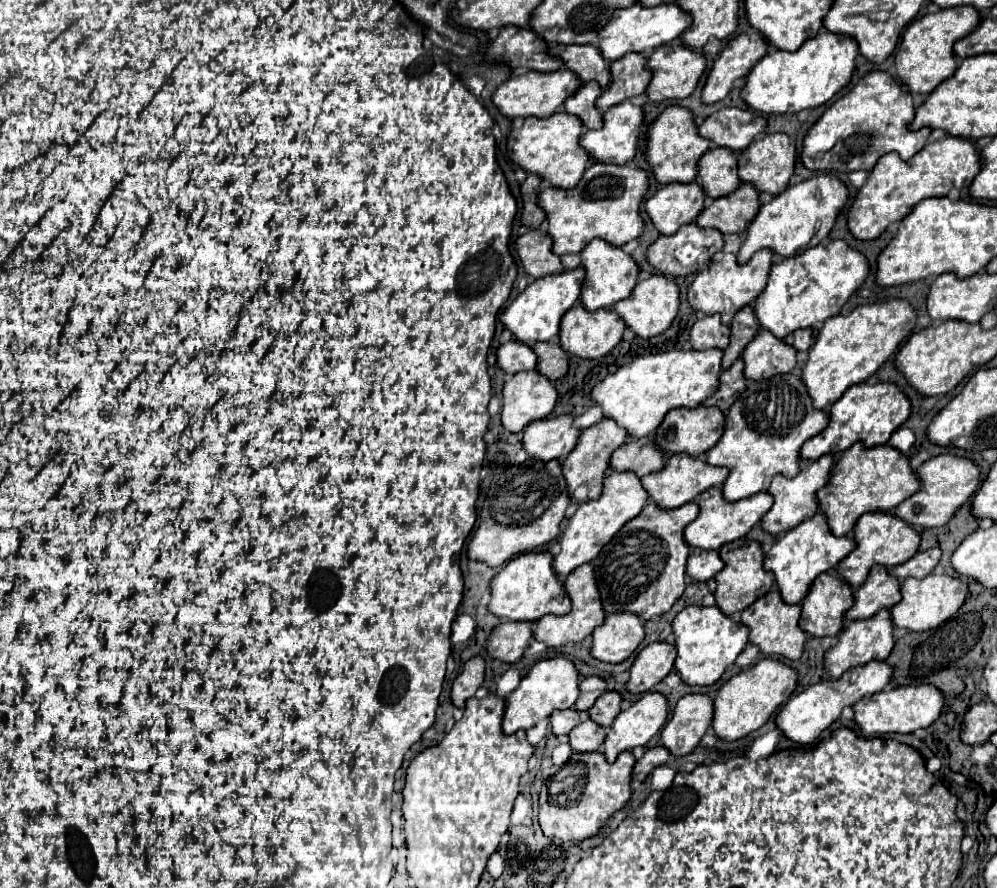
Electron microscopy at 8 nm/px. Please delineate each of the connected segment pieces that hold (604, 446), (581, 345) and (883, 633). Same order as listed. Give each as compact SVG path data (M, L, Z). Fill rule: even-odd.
M603 418L599 420L597 424L593 424L591 428L585 428L581 432L581 440L577 444L577 448L567 456L567 460L563 460L563 476L567 480L567 488L569 488L569 494L573 496L575 488L583 482L587 482L589 486L589 498L599 498L603 494L603 480L605 480L605 474L609 470L609 460L611 460L611 454L621 446L625 444L627 440L627 432L623 428L617 426L617 422L613 418Z
M577 304L573 306L561 320L561 346L569 352L575 354L579 358L601 358L605 354L609 354L621 340L623 340L623 332L627 330L625 322L617 316L615 310L597 310L597 312L589 312L585 306Z
M885 608L885 610L881 610L875 616L865 618L865 620L853 620L839 634L839 644L825 652L825 668L827 668L829 676L831 678L841 678L843 672L855 668L855 666L863 666L871 660L885 660L895 646L893 630L895 630L895 626L893 626L889 608Z

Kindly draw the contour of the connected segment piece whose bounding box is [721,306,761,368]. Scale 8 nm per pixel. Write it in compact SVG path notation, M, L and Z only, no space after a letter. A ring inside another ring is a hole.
M745 306L743 310L739 310L733 318L731 324L731 344L725 348L725 356L723 356L723 368L729 368L745 350L745 346L757 336L759 332L759 322L757 316L753 312L753 306Z

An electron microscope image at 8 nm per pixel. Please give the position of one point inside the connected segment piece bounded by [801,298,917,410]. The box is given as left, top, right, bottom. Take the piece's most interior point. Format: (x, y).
(849, 349)

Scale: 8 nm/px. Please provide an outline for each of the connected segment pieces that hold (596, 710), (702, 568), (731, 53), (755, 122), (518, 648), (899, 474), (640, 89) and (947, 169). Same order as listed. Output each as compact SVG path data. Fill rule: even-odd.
M615 690L605 692L601 698L597 698L593 708L589 708L591 720L595 720L601 726L611 726L617 714L621 712L621 702L623 702L623 696L619 692Z
M693 548L689 562L687 562L687 576L691 576L693 580L699 582L707 582L711 578L717 576L717 572L721 572L725 566L725 562L721 560L717 550L701 550L701 548Z
M759 32L735 36L715 60L701 100L705 104L723 100L731 92L733 82L737 78L745 78L751 72L753 64L757 64L757 60L761 60L767 50L769 44L763 36L759 36Z
M723 108L713 112L701 126L699 134L717 146L725 146L733 152L743 152L755 136L763 134L767 120L755 112L741 108Z
M503 622L489 640L487 652L501 662L519 662L525 648L533 642L533 622Z
M857 442L839 456L829 486L825 486L817 494L821 510L829 520L831 532L835 536L849 536L857 520L865 512L873 510L889 512L891 508L899 506L905 498L915 494L919 488L921 480L917 478L917 472L911 468L909 456L905 456L903 452L889 444L867 448L863 442Z
M633 52L633 54L625 54L621 60L611 64L613 84L597 100L597 108L601 112L609 110L613 104L619 104L627 98L633 98L645 92L645 88L653 78L653 72L647 70L645 62L647 58L643 54Z
M947 136L943 140L927 144L911 160L899 160L899 156L883 156L871 170L865 186L855 196L849 210L849 228L855 238L873 240L885 232L891 222L897 222L925 198L947 196L953 188L969 188L973 178L981 170L981 154L973 140L961 140L957 136Z

